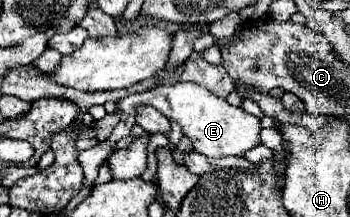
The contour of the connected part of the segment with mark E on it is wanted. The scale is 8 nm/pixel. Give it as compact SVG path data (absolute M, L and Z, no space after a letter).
M177 82L169 88L155 88L155 90L147 90L147 92L141 92L141 94L131 94L131 96L127 96L119 102L121 120L115 126L115 130L111 132L111 136L107 138L107 142L103 142L99 146L93 146L93 148L89 148L89 150L85 150L77 156L79 162L87 162L87 168L83 168L83 172L85 172L85 178L87 178L89 184L93 184L93 180L97 178L97 170L99 170L101 162L113 152L113 144L131 134L131 126L135 124L135 108L139 104L149 104L149 106L157 108L161 114L165 114L169 120L177 120L183 128L183 134L191 138L195 152L205 154L209 158L245 156L247 150L261 144L261 140L259 140L261 124L255 116L247 114L241 108L235 108L235 106L227 104L227 100L221 100L221 98L213 96L207 88L201 88L193 82Z

